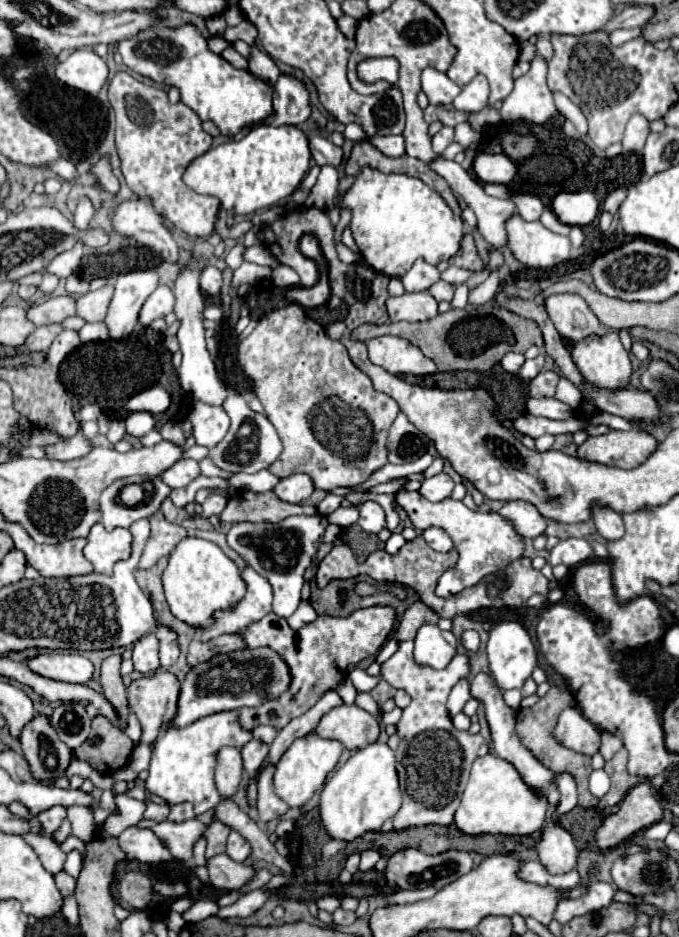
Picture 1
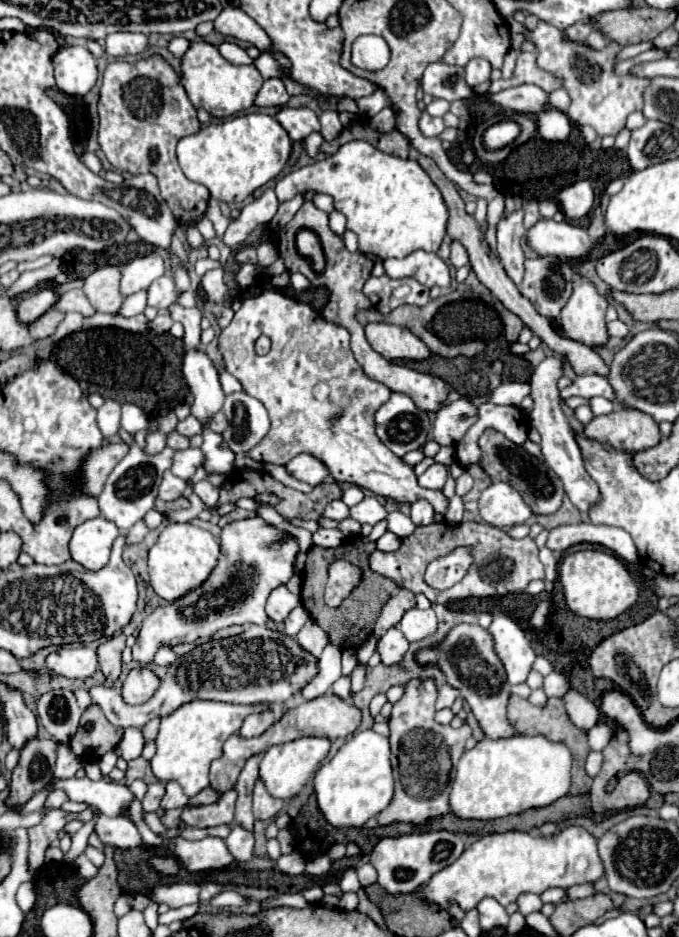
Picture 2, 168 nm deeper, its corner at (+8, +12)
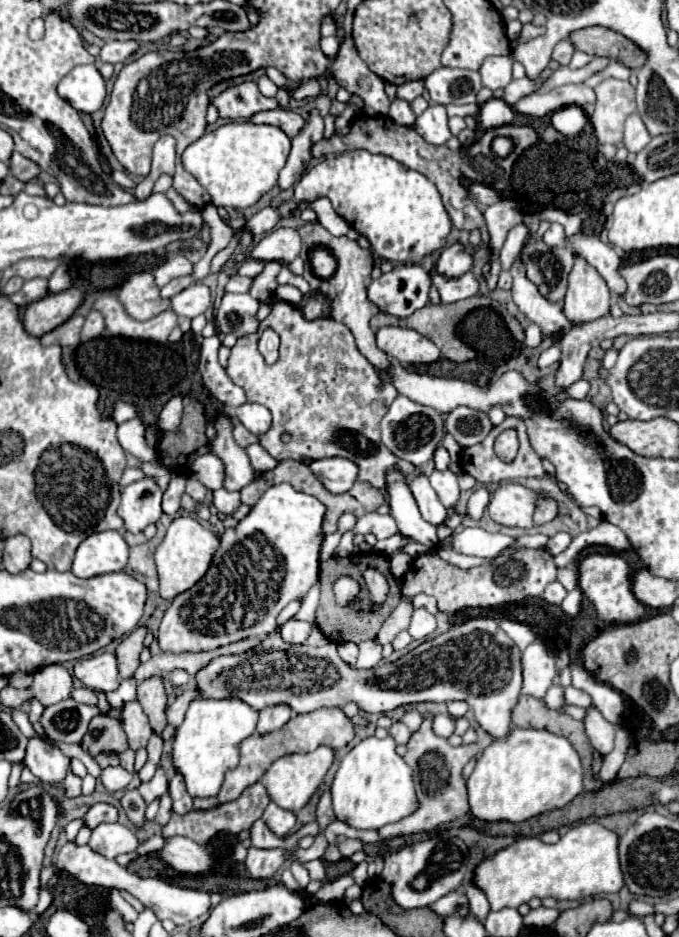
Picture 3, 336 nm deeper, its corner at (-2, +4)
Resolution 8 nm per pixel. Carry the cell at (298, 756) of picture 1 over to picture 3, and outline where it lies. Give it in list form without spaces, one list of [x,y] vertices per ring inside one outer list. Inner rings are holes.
[[[318,746],[314,752],[308,752],[308,754],[282,756],[266,770],[266,774],[260,778],[260,782],[266,786],[270,798],[280,808],[290,810],[290,812],[298,812],[300,808],[304,808],[308,804],[312,794],[320,788],[328,768],[332,766],[332,760],[334,760],[334,752],[332,752],[332,748],[326,748],[326,746]]]

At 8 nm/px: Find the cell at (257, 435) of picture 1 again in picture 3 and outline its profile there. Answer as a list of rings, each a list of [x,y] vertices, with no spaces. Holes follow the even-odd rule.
[[[242,404],[238,410],[236,410],[236,418],[250,430],[254,432],[256,436],[262,436],[268,432],[270,424],[272,424],[272,418],[270,418],[270,412],[260,406],[260,404]]]

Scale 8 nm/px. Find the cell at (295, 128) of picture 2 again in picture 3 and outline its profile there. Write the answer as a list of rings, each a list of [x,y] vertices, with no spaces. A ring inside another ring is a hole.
[[[276,108],[276,110],[266,110],[266,112],[258,112],[250,118],[252,124],[272,124],[278,126],[282,132],[286,132],[290,138],[294,138],[304,124],[304,118],[298,116],[292,110],[286,108]]]

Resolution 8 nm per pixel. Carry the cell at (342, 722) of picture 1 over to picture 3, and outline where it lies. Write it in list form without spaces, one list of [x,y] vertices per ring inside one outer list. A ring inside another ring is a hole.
[[[322,708],[308,714],[296,714],[292,716],[280,730],[268,732],[268,734],[252,734],[248,736],[240,746],[240,764],[234,770],[226,772],[224,784],[218,792],[220,802],[236,800],[250,784],[258,782],[262,774],[276,762],[278,758],[294,752],[312,752],[318,746],[330,746],[330,748],[344,748],[354,738],[354,724],[346,718],[346,714],[340,708]]]

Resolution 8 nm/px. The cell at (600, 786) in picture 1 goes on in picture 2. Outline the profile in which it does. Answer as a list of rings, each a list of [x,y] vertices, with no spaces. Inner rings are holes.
[[[590,752],[588,758],[586,758],[586,766],[584,768],[586,768],[586,774],[590,778],[594,778],[602,768],[602,754],[600,752]]]

